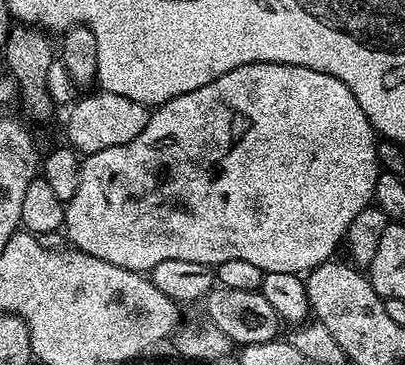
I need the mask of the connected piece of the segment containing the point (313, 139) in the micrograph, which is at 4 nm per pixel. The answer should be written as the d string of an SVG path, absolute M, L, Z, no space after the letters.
M258 60L236 67L236 71L220 75L220 79L212 79L212 83L196 87L196 91L163 100L151 112L148 127L144 127L144 131L140 131L132 143L85 154L80 171L80 187L76 187L76 195L65 202L64 233L70 236L69 244L80 252L96 255L96 259L104 259L104 263L116 263L116 267L135 271L149 271L156 267L156 263L165 263L167 259L192 259L196 263L215 267L228 263L228 259L244 259L260 267L263 273L305 275L337 254L334 252L343 244L352 219L356 219L356 215L360 215L360 211L367 209L374 201L374 188L380 174L377 143L374 128L368 123L368 113L360 111L356 95L344 87L338 76L312 71L308 67L262 63Z

